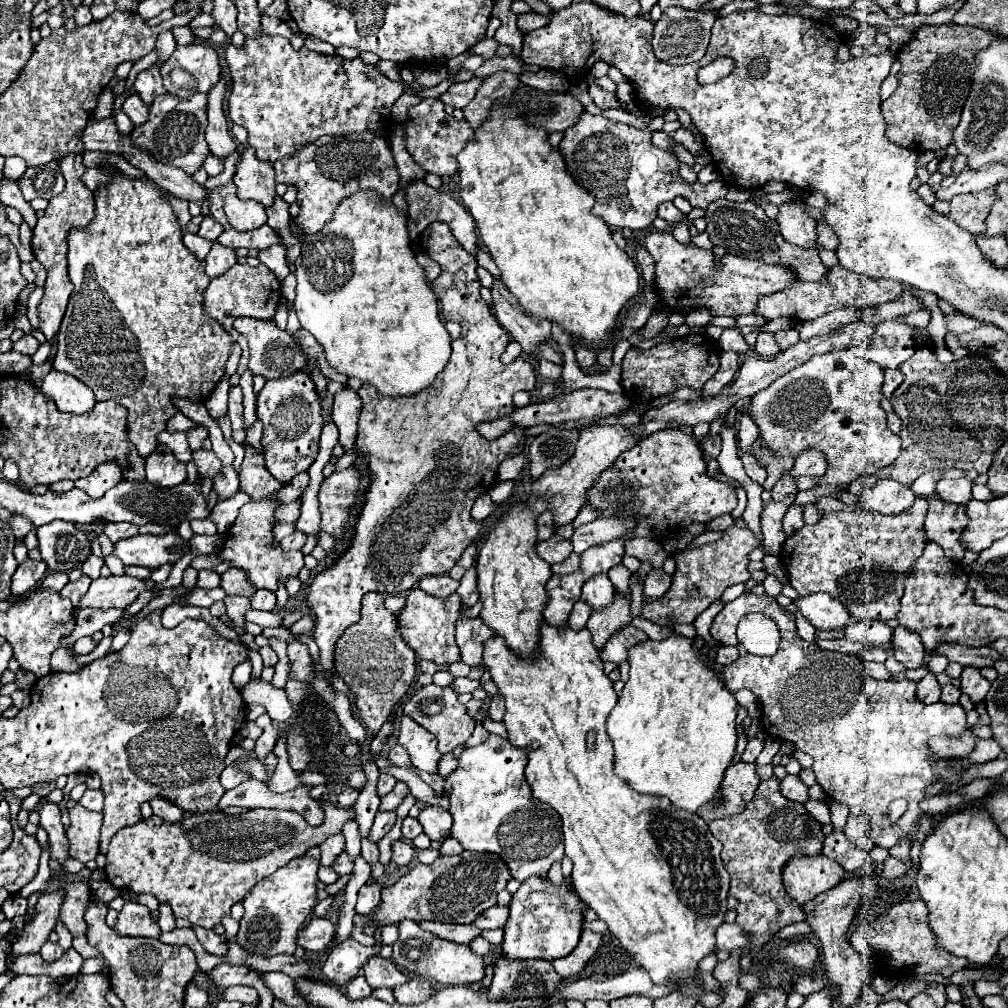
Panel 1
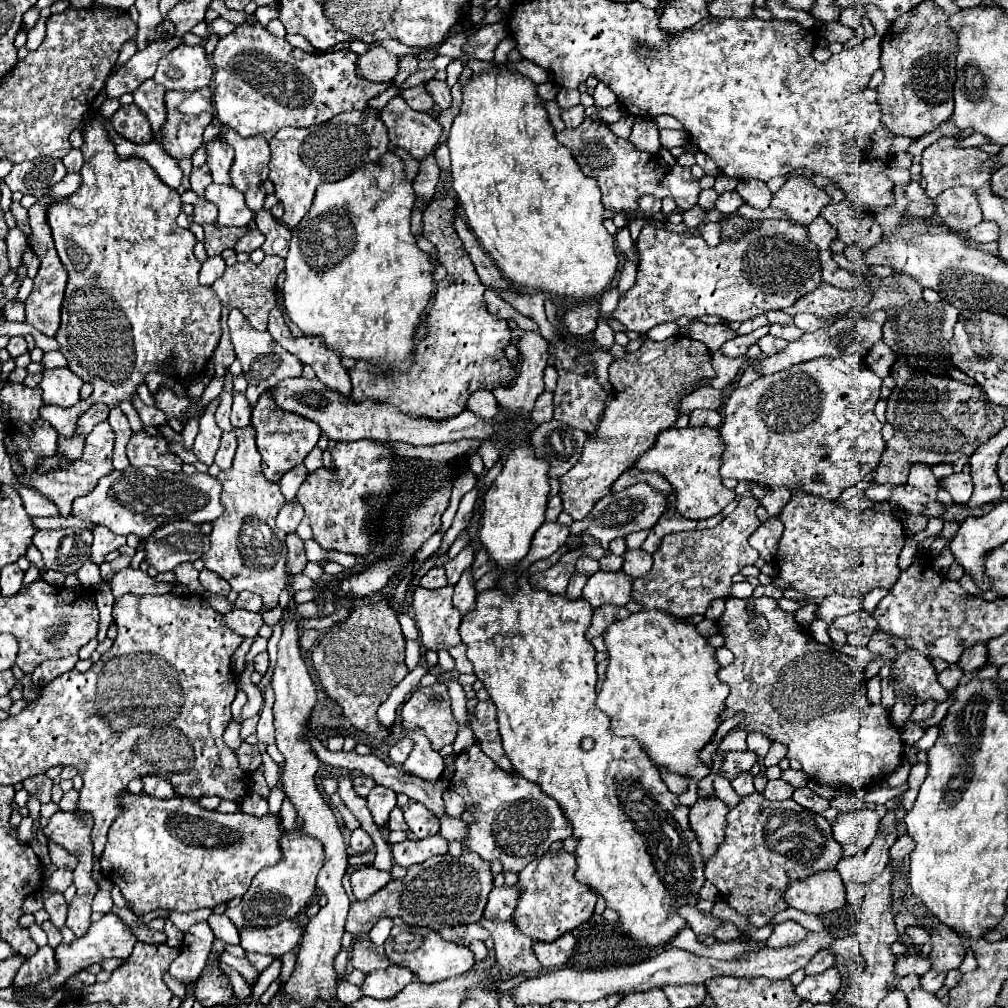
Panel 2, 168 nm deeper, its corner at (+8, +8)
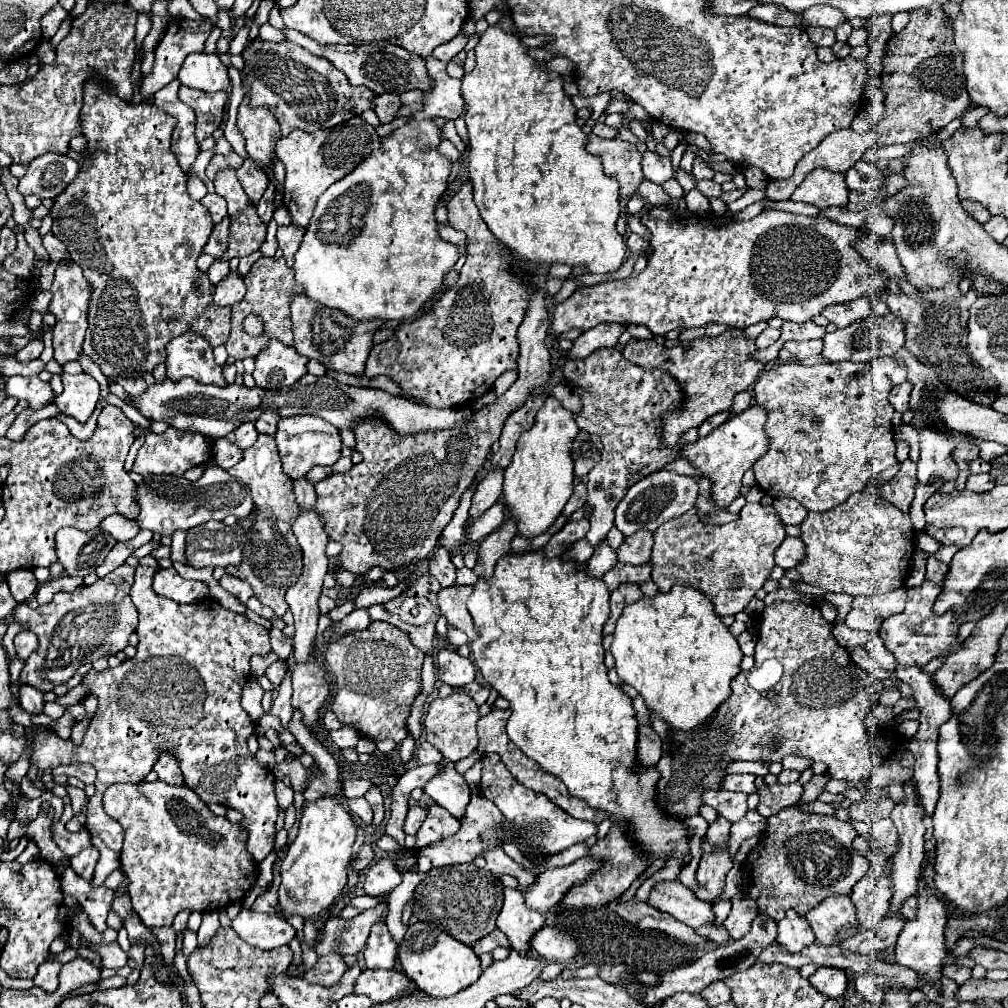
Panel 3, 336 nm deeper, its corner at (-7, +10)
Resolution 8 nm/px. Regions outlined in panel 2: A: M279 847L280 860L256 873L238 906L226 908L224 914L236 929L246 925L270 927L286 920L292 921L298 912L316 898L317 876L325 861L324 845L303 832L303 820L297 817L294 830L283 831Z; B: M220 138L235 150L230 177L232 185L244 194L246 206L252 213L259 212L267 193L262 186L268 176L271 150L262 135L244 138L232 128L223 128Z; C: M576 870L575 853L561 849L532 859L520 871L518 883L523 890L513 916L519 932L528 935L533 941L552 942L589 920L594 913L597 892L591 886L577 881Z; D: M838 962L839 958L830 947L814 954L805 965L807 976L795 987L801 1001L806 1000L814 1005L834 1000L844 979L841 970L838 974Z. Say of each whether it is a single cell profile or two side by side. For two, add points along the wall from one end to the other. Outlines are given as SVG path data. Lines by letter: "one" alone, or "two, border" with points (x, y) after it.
A: one
B: one
C: one
D: two, border (836, 966), (831, 965), (819, 973), (807, 975)

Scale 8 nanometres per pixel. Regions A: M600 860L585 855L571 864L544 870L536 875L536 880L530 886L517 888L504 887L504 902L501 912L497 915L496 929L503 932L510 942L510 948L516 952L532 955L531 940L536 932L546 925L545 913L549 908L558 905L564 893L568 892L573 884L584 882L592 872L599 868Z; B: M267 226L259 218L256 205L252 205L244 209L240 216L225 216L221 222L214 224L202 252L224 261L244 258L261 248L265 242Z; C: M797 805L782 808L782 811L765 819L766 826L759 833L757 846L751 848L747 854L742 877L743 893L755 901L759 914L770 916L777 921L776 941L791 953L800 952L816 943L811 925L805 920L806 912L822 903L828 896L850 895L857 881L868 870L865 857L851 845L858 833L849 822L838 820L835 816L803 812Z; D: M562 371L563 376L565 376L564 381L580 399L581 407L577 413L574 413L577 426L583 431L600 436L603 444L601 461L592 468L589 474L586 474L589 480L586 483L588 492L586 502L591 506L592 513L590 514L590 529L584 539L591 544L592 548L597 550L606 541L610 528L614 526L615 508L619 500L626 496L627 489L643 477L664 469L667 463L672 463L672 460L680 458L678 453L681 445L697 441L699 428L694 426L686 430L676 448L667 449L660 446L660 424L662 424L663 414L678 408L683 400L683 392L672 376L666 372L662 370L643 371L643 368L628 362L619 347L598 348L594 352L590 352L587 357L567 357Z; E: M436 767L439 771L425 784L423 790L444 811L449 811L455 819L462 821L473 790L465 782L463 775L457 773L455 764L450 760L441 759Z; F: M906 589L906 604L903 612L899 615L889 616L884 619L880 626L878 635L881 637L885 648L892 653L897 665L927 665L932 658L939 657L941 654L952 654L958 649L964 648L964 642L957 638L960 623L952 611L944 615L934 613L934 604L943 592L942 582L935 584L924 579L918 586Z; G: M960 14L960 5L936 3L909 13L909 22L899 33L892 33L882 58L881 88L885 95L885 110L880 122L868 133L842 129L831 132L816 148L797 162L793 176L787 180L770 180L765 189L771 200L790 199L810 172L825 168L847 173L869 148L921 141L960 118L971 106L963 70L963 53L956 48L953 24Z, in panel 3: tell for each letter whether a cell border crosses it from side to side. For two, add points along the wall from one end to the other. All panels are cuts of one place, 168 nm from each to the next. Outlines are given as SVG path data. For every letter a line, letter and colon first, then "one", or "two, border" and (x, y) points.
A: two, border (520, 889), (523, 903), (543, 915)
B: two, border (231, 218), (227, 247), (221, 254), (221, 257)
C: two, border (804, 915), (794, 909), (790, 909), (777, 921)
D: one
E: one
F: one
G: one

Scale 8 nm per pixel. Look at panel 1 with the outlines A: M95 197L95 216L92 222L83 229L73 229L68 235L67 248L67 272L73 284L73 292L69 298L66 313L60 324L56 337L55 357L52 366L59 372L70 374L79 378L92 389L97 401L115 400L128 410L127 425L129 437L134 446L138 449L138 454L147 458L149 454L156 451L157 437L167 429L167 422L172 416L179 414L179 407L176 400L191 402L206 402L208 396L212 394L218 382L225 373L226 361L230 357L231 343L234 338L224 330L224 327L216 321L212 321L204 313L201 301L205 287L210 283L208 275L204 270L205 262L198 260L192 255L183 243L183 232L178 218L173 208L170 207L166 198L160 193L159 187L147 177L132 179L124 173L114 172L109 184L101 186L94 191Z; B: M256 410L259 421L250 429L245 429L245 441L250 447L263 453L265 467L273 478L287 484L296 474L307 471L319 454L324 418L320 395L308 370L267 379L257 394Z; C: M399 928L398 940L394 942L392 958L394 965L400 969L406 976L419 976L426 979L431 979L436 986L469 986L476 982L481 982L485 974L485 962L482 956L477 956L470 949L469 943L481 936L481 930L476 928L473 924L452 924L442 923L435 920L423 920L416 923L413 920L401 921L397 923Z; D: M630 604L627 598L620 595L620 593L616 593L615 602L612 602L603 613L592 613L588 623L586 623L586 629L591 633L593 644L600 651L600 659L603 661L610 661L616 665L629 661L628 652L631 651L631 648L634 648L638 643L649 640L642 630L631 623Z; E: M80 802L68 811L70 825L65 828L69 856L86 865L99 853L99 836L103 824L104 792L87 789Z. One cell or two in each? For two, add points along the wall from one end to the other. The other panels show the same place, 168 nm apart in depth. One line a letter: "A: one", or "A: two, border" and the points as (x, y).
A: one
B: two, border (260, 420), (262, 425), (260, 444), (263, 453)
C: two, border (418, 924), (443, 939), (468, 944)
D: two, border (631, 623), (619, 629), (603, 645), (601, 651)
E: two, border (79, 803), (88, 809), (102, 812)

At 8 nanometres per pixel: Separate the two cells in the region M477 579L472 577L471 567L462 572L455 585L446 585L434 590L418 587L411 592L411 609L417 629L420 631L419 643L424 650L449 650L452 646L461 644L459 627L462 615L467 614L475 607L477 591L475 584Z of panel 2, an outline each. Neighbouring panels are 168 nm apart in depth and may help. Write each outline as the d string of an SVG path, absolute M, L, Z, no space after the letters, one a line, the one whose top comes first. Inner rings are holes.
M468 567L462 572L458 582L453 585L453 606L460 611L460 615L467 614L475 607L477 591L475 590L475 584L477 579L472 577L471 567Z
M453 585L434 590L418 587L411 592L412 614L424 650L447 651L461 644L459 627L462 615L453 606L453 593Z

